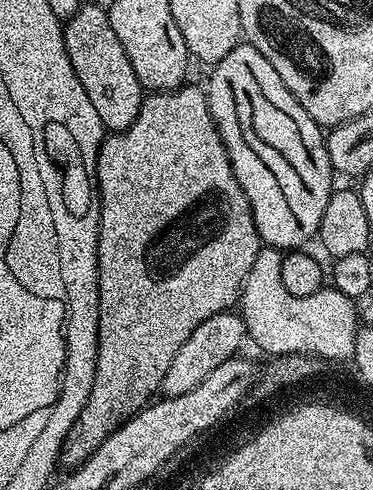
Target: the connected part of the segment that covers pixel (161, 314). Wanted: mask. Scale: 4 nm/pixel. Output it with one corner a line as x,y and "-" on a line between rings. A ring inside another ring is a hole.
181,86
173,92
154,92
145,95
138,110
138,118
126,129
125,132
114,132
105,135
100,143
100,149
96,155
96,190
100,201
100,233
96,239
96,281
98,282
98,298
100,299
100,317
98,318
98,338
96,339
96,369
94,370
94,386
90,390
90,398
78,414
74,426
66,434
64,447
60,449
59,463
65,464
65,469
75,470
84,461
90,458
94,450
108,435
112,429
120,427
121,423
129,416
136,415
141,408
145,407
153,399
152,392
161,391
166,370
170,370
170,362
174,362
174,354
178,354
182,342
206,322
206,318
214,318
214,314
227,312
237,307
240,293
243,290
246,276
254,266
254,258
257,258
262,247
260,235
256,232
254,218
250,210
250,202
238,186
238,178
234,178
234,170
230,166
230,158
226,146
216,129
208,97
205,89
188,88

